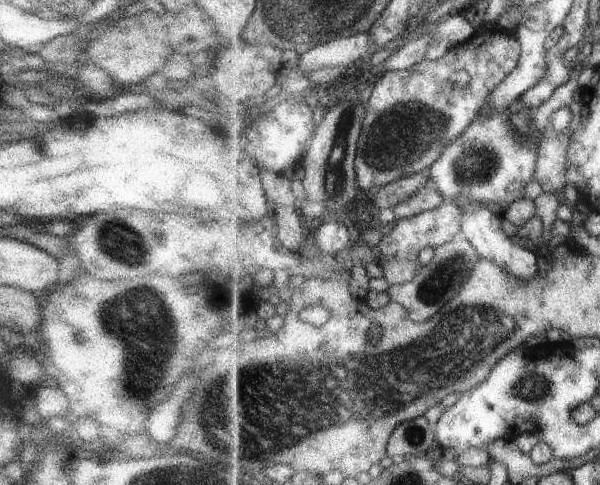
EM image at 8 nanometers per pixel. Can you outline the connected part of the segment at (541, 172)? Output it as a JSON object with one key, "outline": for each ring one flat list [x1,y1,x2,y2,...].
{"outline":[[546,132,541,138,535,179,546,193,561,195,566,188,568,164,567,151,571,135,564,132]]}

